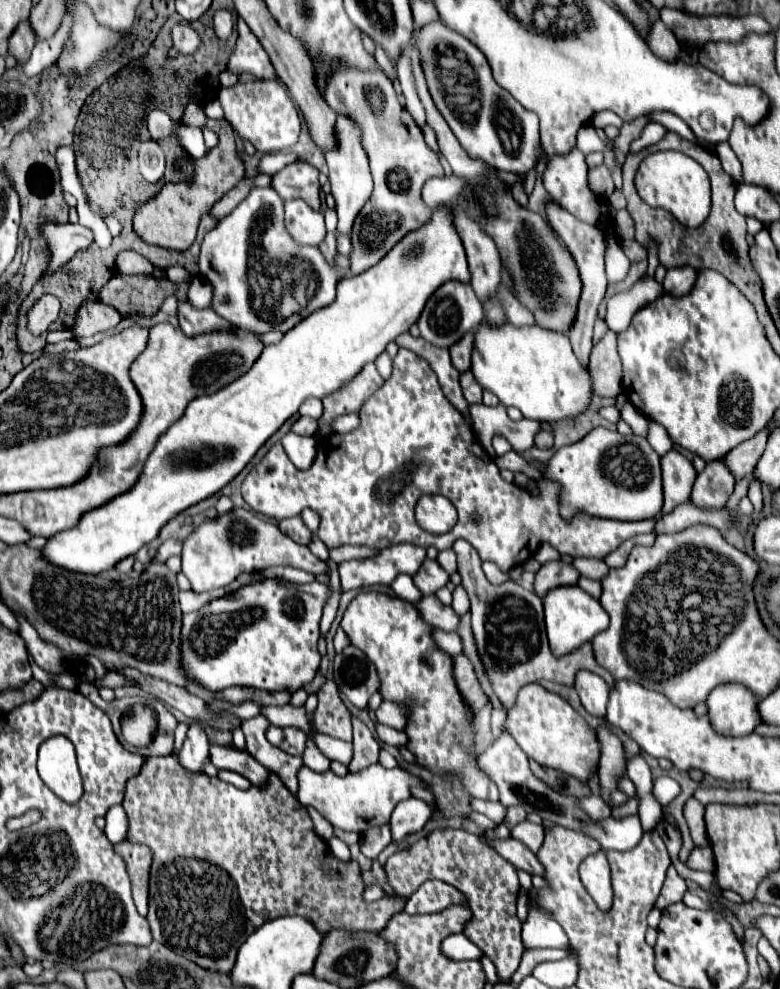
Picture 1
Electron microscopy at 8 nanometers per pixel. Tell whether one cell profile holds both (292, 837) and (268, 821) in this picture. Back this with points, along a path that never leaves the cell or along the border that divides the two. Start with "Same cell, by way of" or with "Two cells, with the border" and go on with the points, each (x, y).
Same cell, by way of (275, 835)

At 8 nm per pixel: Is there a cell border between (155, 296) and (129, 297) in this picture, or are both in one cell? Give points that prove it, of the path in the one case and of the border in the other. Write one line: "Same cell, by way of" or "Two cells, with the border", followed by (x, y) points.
Same cell, by way of (142, 298)

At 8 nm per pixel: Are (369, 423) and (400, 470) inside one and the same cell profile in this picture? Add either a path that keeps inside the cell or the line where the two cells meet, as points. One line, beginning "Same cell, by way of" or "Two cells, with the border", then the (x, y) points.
Same cell, by way of (400, 457)

